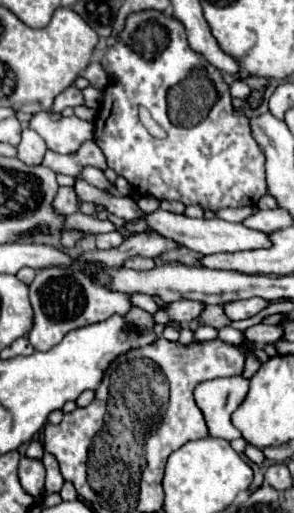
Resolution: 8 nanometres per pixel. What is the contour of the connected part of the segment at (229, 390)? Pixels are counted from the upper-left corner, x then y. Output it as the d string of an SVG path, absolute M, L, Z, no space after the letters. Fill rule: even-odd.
M224 377L204 381L194 389L194 399L204 413L212 437L232 441L242 437L232 425L231 415L248 393L248 381L242 377Z

